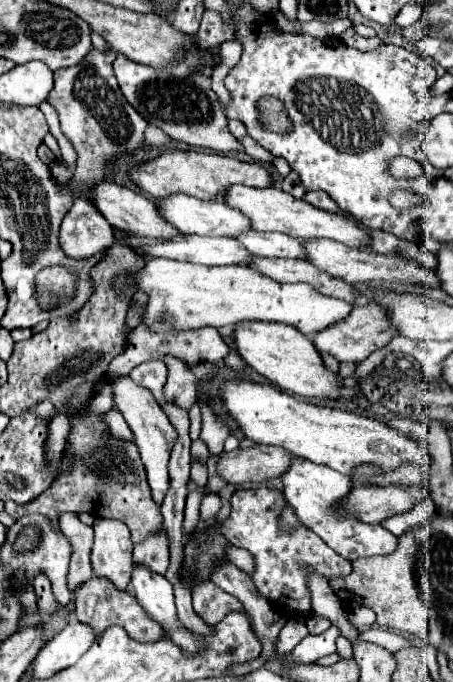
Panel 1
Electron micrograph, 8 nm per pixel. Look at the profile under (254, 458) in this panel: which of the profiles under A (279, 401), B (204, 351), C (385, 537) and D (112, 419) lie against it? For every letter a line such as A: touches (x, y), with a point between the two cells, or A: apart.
A: touches (276, 445)
B: apart
C: touches (289, 468)
D: apart

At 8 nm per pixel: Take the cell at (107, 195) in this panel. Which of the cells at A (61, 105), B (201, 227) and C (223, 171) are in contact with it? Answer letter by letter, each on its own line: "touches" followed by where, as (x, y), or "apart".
A: touches (97, 184)
B: touches (167, 220)
C: touches (149, 196)

